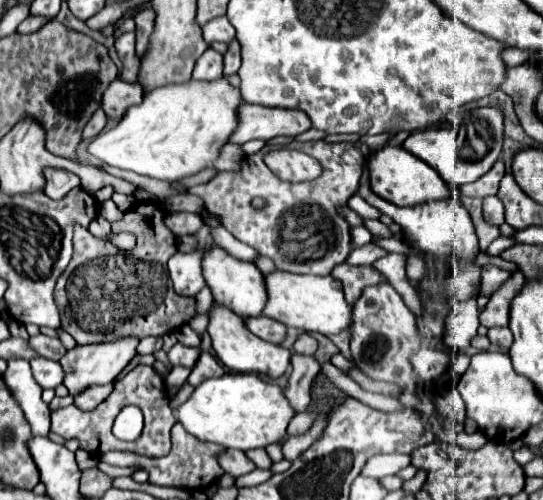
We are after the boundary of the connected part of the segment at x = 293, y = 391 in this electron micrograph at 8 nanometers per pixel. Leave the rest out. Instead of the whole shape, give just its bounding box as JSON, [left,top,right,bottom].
[284,356,320,412]

